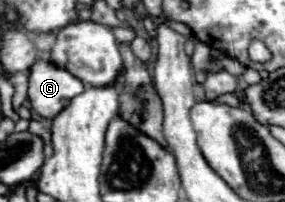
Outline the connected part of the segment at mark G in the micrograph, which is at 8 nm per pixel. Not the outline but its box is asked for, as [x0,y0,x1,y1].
[28,61,84,119]

